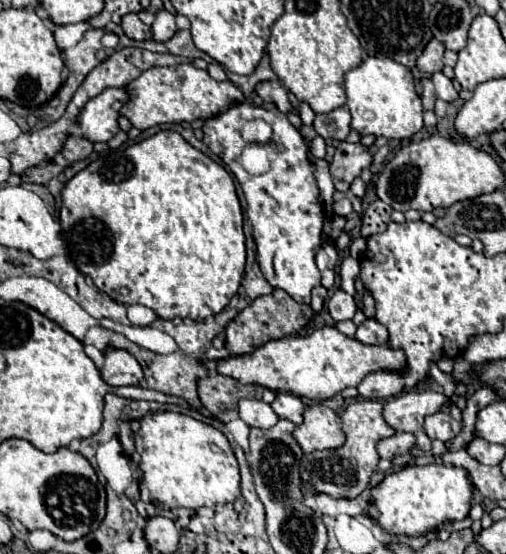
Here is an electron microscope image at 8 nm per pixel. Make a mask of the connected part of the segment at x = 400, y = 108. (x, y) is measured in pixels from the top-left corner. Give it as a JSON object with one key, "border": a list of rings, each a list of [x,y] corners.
{"border":[[[367,56],[357,68],[345,74],[347,108],[351,112],[351,130],[385,138],[411,138],[423,128],[423,104],[415,90],[411,70],[393,58]]]}

